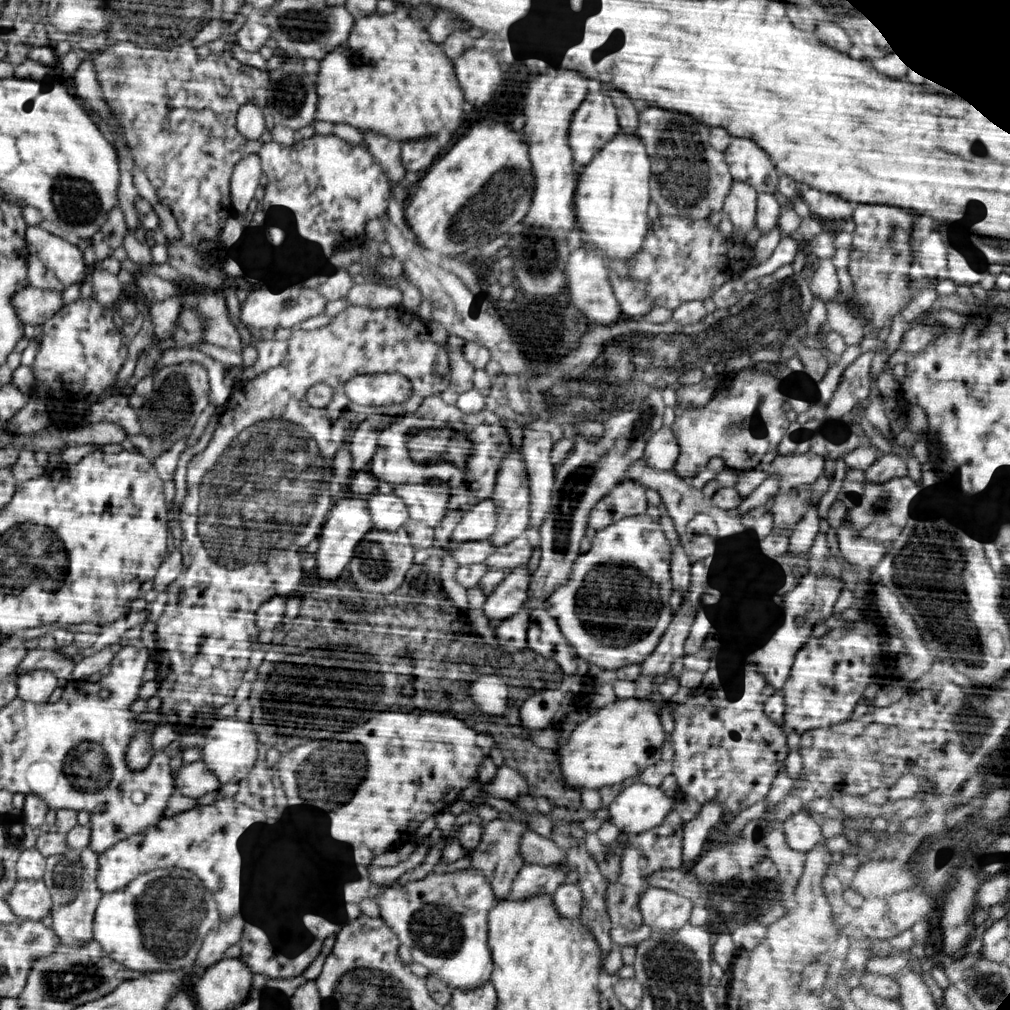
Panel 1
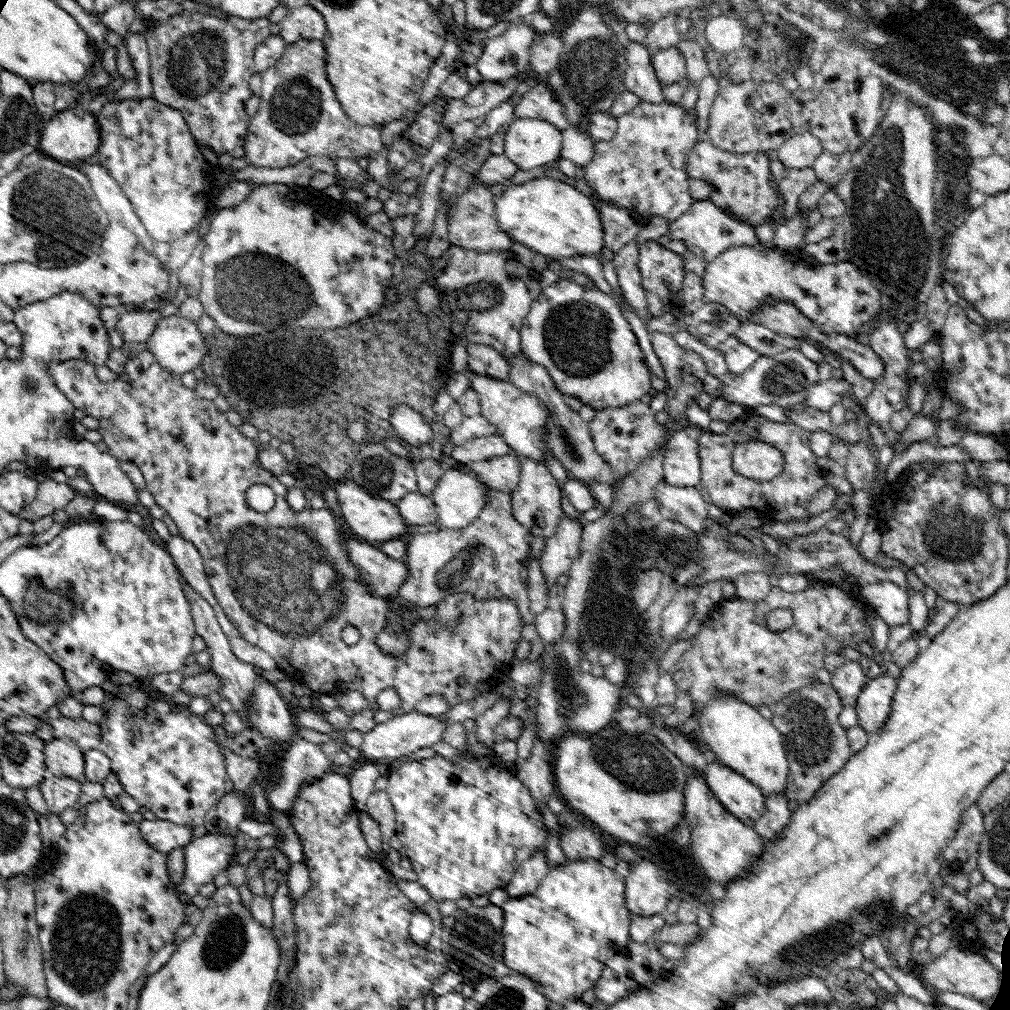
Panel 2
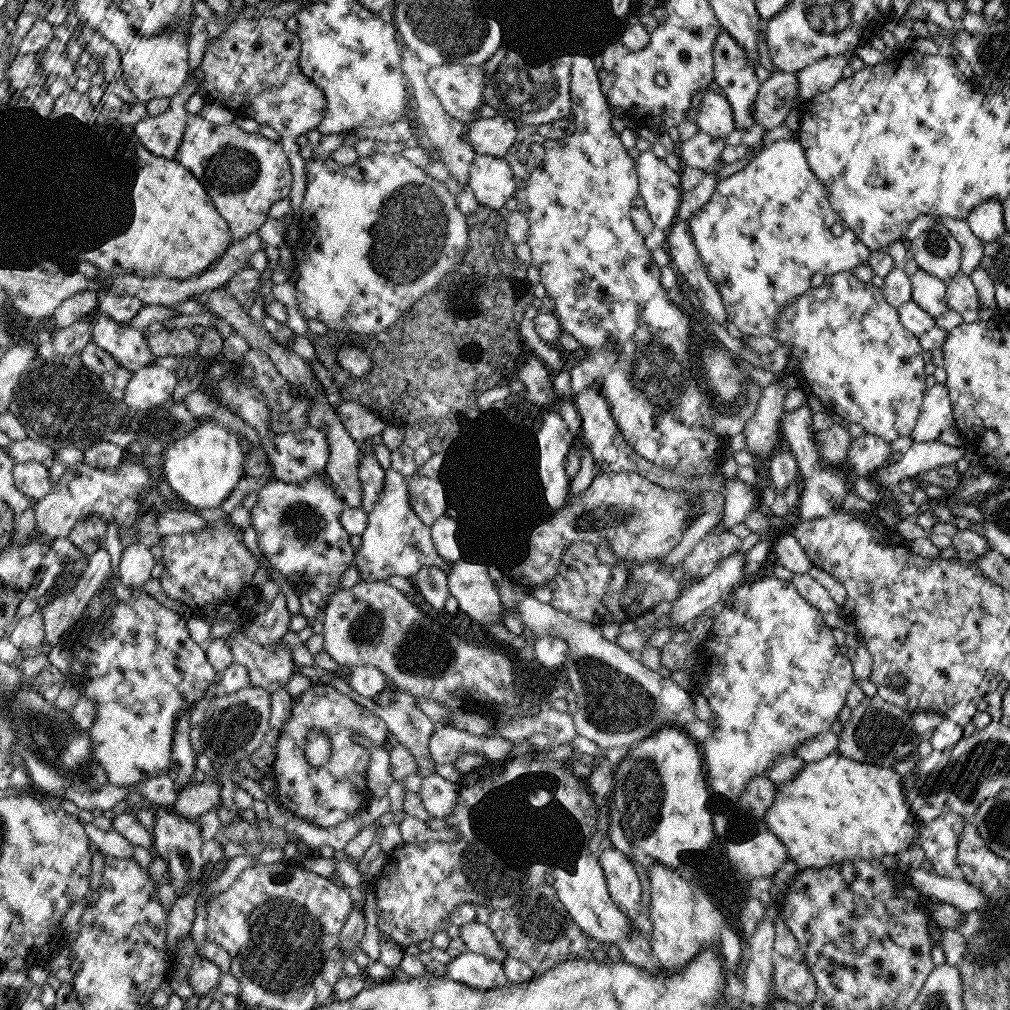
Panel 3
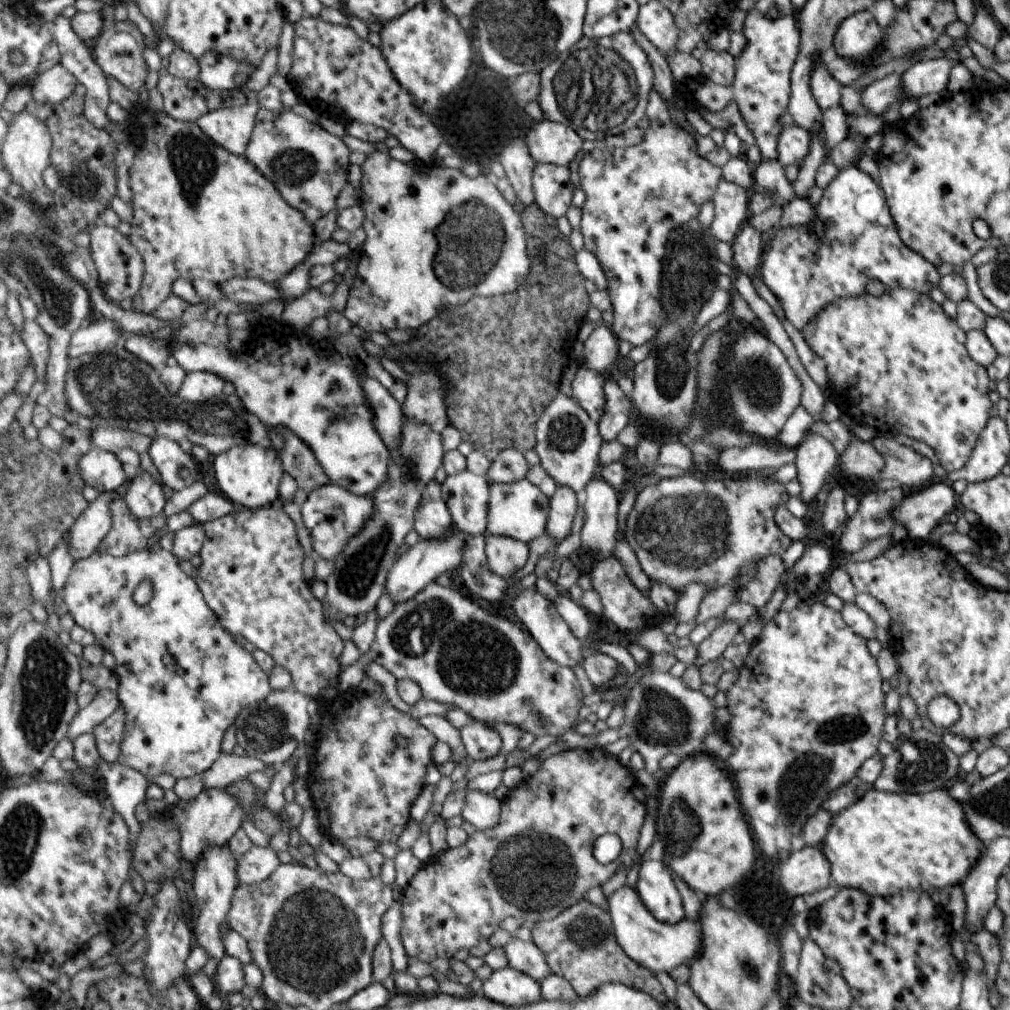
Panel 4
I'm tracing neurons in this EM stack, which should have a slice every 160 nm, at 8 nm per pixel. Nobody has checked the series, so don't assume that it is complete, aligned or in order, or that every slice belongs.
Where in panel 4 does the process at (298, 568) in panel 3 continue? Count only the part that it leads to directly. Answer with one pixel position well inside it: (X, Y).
(333, 515)

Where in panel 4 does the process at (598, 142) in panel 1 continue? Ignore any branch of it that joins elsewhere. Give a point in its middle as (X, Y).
(654, 885)

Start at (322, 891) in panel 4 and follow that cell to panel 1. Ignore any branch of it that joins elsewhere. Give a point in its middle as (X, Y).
(880, 259)

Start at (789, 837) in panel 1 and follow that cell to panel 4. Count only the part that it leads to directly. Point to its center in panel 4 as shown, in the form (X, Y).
(102, 469)

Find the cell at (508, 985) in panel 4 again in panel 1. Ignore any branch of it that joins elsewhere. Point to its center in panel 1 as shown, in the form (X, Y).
(746, 160)

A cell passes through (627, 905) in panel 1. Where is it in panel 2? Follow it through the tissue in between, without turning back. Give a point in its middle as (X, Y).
(540, 104)

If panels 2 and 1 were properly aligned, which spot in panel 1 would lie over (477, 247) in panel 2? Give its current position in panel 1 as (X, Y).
(550, 724)

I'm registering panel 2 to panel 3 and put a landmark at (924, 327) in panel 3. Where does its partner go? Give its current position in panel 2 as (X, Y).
(100, 792)

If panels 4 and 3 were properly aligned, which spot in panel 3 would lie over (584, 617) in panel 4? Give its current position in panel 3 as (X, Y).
(540, 610)

